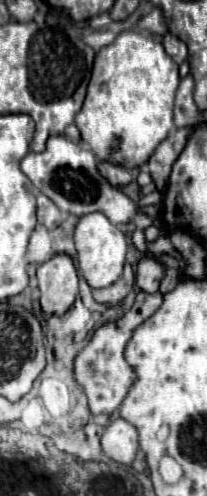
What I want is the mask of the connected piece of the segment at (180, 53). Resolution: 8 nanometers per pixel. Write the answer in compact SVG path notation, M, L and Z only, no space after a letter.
M166 35L164 39L162 39L162 43L164 43L164 49L166 49L166 53L174 59L174 63L182 63L184 59L186 59L186 45L178 39L178 37L174 37L174 35Z

